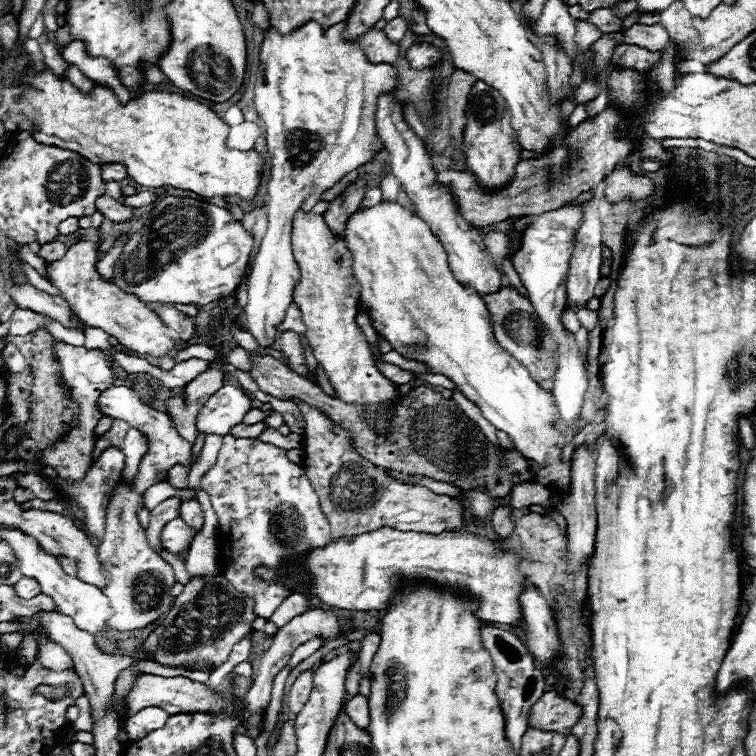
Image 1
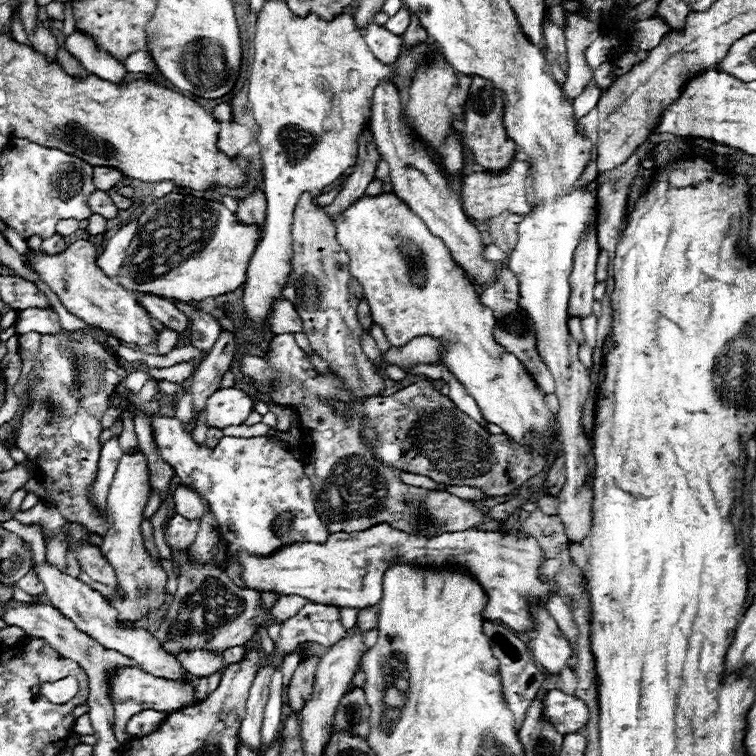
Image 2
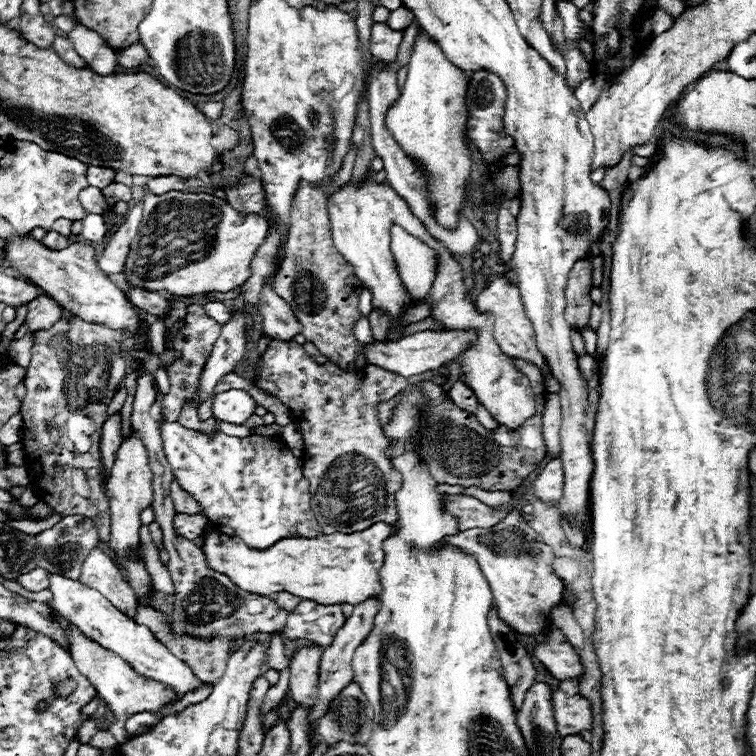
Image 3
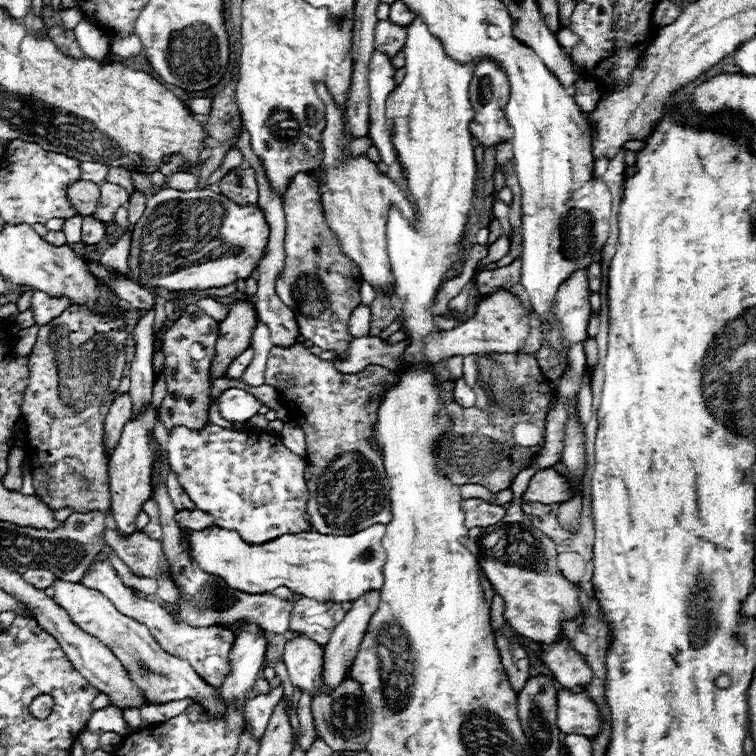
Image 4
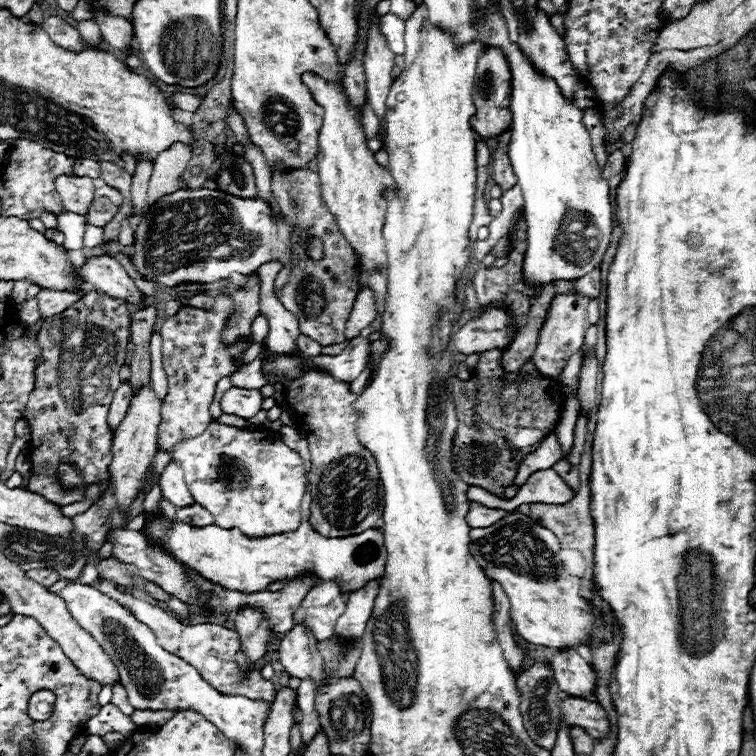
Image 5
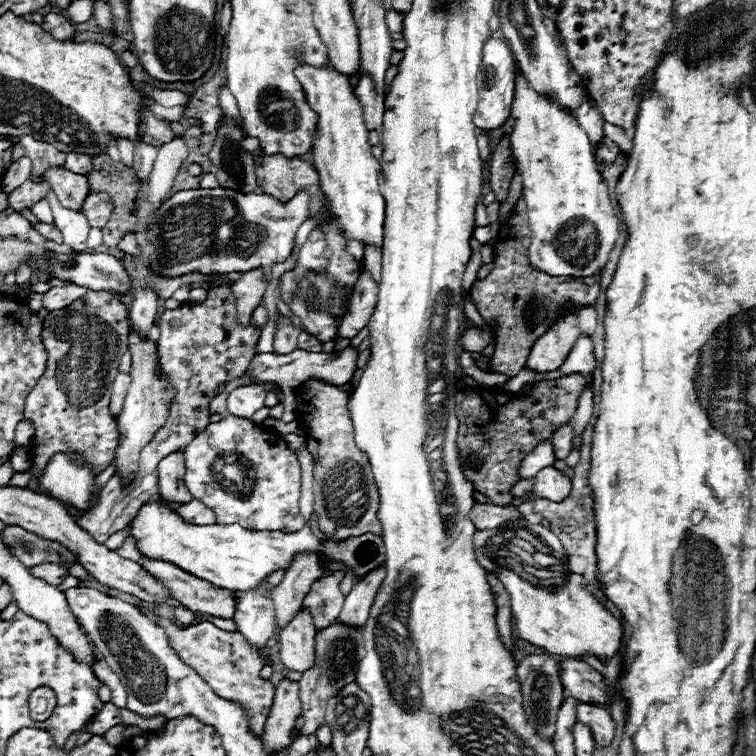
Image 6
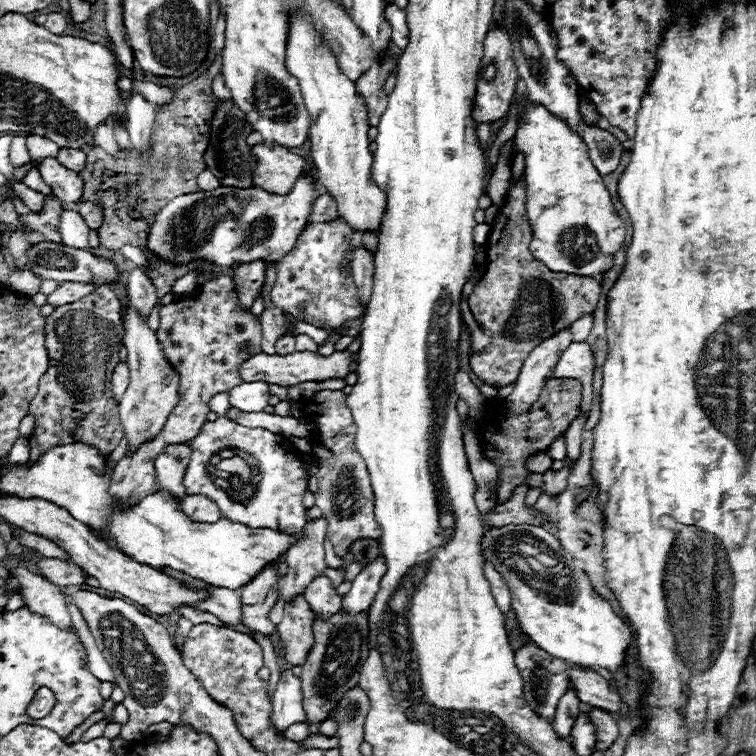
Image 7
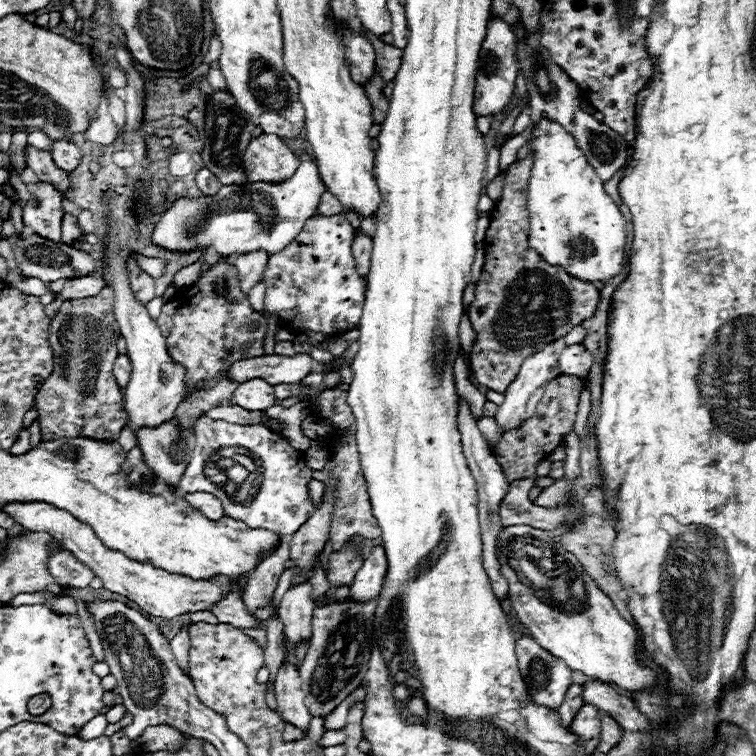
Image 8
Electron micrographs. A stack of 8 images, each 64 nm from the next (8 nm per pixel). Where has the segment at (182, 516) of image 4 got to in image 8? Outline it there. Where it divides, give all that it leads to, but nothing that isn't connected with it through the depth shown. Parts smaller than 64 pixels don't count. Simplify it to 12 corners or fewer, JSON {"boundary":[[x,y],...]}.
{"boundary":[[208,492],[186,494],[192,508],[210,520],[224,516],[220,500]]}

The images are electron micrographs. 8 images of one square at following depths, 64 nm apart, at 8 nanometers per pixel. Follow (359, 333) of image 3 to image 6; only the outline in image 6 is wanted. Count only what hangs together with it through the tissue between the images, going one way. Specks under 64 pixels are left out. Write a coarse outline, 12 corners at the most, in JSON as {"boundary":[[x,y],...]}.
{"boundary":[[364,268],[354,286],[350,312],[340,322],[340,338],[366,328],[378,286]]}

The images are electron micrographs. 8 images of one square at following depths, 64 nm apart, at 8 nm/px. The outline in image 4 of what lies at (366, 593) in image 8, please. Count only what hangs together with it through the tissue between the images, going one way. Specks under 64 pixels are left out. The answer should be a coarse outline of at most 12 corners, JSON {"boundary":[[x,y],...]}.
{"boundary":[[378,590],[358,600],[324,650],[324,682],[348,676],[378,608]]}

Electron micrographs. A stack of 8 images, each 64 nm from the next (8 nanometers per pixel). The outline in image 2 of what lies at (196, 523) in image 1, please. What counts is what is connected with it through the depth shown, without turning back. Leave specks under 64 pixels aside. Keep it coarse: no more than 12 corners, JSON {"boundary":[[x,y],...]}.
{"boundary":[[188,488],[174,490],[176,514],[192,520],[204,514],[202,500]]}

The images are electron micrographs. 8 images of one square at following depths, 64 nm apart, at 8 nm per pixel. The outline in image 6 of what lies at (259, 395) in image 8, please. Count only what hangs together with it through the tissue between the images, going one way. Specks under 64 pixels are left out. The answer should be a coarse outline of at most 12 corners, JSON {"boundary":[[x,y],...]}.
{"boundary":[[262,384],[238,386],[228,396],[228,412],[250,418],[264,406]]}

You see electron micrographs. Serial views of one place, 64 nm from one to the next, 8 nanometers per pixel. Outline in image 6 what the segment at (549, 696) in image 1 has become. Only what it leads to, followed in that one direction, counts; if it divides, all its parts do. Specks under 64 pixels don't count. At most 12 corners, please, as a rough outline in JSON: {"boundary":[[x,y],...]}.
{"boundary":[[578,704],[578,720],[592,728],[598,746],[608,746],[616,724],[606,708]]}

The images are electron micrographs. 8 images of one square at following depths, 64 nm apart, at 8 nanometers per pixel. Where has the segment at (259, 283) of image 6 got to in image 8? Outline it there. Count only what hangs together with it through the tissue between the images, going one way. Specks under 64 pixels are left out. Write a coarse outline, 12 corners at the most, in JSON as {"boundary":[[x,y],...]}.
{"boundary":[[264,250],[234,256],[244,294],[262,280]]}

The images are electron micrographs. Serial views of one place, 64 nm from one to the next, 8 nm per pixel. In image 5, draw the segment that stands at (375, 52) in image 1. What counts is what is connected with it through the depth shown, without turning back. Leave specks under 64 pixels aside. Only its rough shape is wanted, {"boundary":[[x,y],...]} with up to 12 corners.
{"boundary":[[382,16],[382,32],[394,54],[404,52],[404,20]]}

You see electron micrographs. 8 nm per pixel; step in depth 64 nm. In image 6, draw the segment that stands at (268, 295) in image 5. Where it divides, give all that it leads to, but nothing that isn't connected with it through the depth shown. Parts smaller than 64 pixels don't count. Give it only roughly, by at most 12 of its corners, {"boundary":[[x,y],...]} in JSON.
{"boundary":[[280,316],[274,352],[294,352],[298,330]]}

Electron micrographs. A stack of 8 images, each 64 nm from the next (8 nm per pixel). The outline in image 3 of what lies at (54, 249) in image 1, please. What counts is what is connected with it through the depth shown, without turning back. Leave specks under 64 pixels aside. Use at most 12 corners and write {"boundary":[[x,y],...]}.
{"boundary":[[48,232],[42,244],[48,248],[66,248],[70,240],[58,232]]}

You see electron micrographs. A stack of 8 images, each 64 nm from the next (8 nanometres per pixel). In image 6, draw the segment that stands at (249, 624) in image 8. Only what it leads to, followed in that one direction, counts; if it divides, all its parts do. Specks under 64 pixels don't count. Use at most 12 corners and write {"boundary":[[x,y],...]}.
{"boundary":[[132,538],[116,552],[162,578],[188,610],[234,616],[232,592],[188,576],[174,564],[144,558]]}

